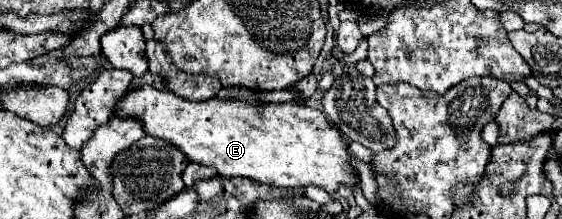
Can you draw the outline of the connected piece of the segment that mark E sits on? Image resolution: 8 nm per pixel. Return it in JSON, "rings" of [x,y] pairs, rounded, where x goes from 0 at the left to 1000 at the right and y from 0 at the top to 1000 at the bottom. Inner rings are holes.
{"rings":[[[262,388],[226,416],[208,479],[208,525],[244,534],[254,562],[258,607],[308,653],[336,717],[336,735],[379,763],[397,808],[440,808],[504,863],[560,845],[582,881],[603,872],[607,845],[632,872],[632,845],[639,836],[639,808],[621,744],[621,653],[607,635],[603,589],[589,571],[571,507],[546,479],[443,479],[432,461],[393,461],[386,443],[351,470]]]}

